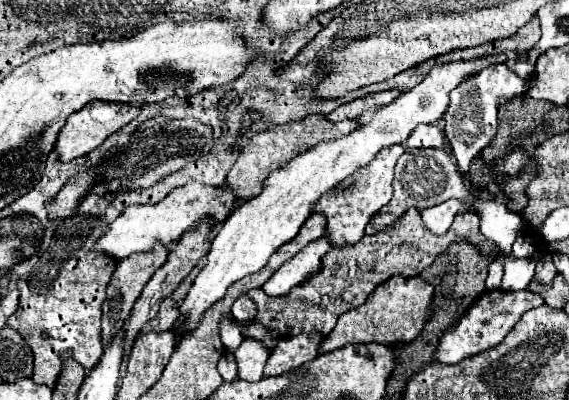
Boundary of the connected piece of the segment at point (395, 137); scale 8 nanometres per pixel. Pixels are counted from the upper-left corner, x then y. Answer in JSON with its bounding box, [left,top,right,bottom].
[180,53,508,335]

